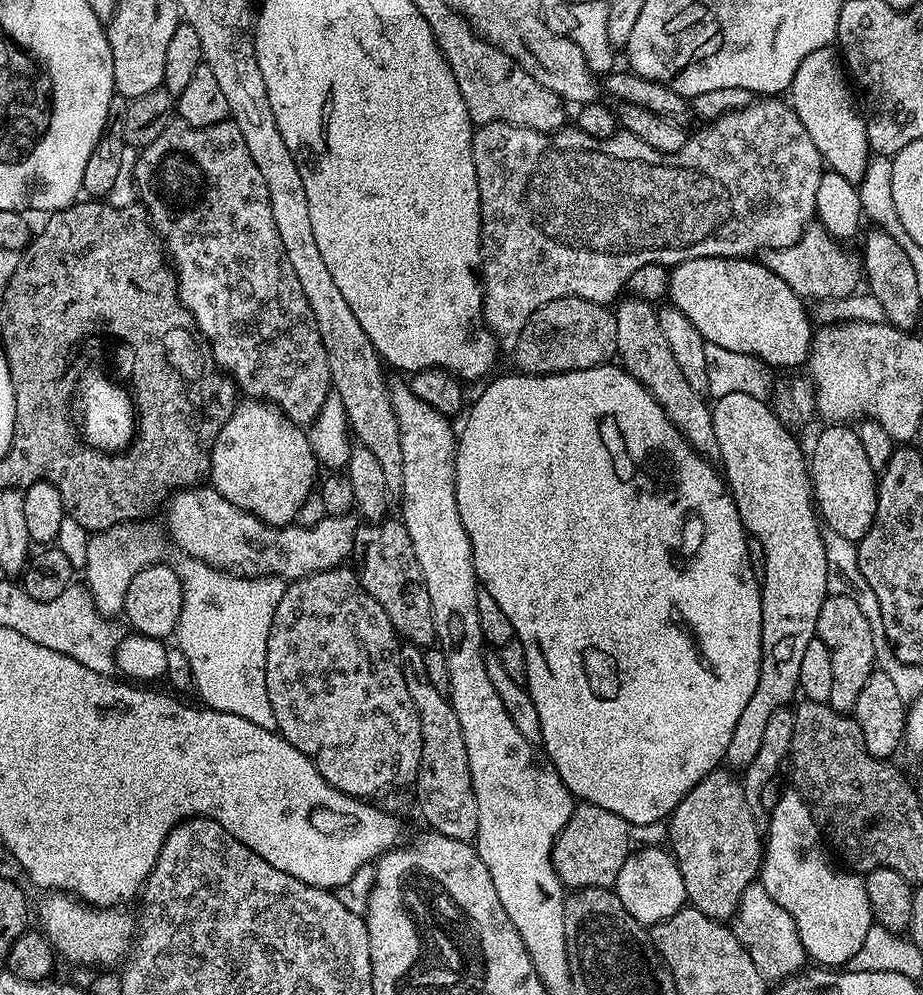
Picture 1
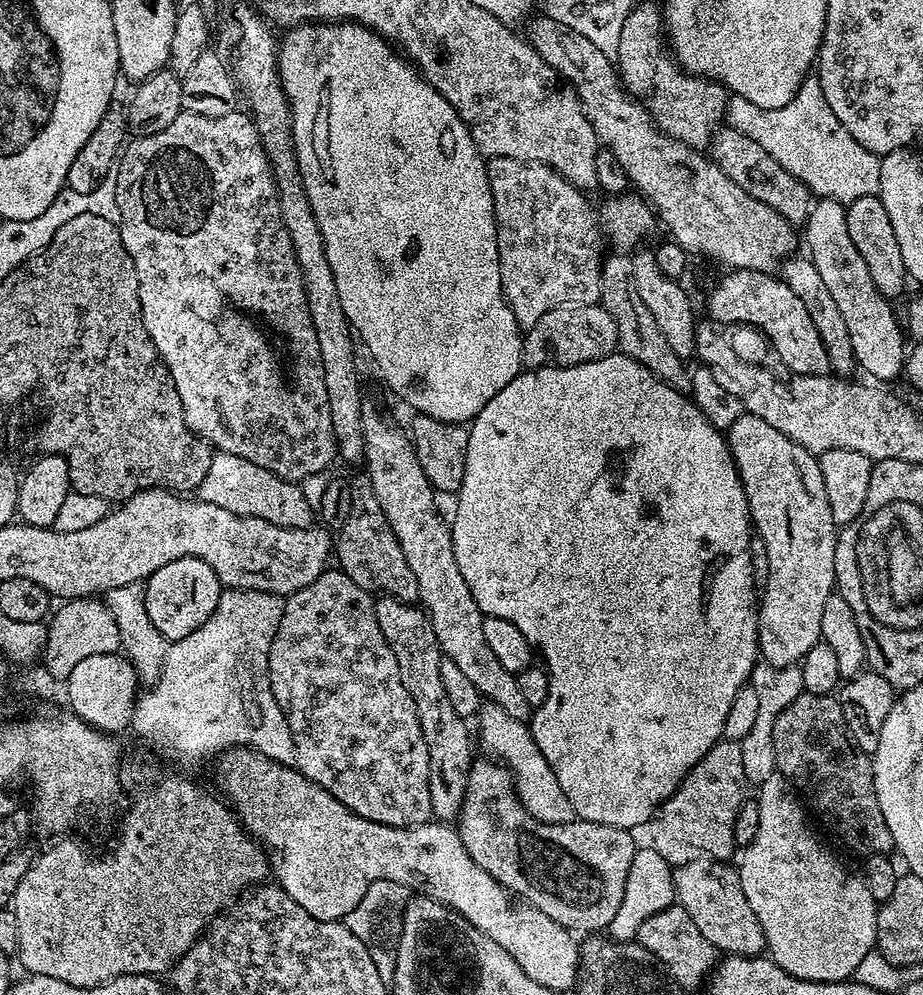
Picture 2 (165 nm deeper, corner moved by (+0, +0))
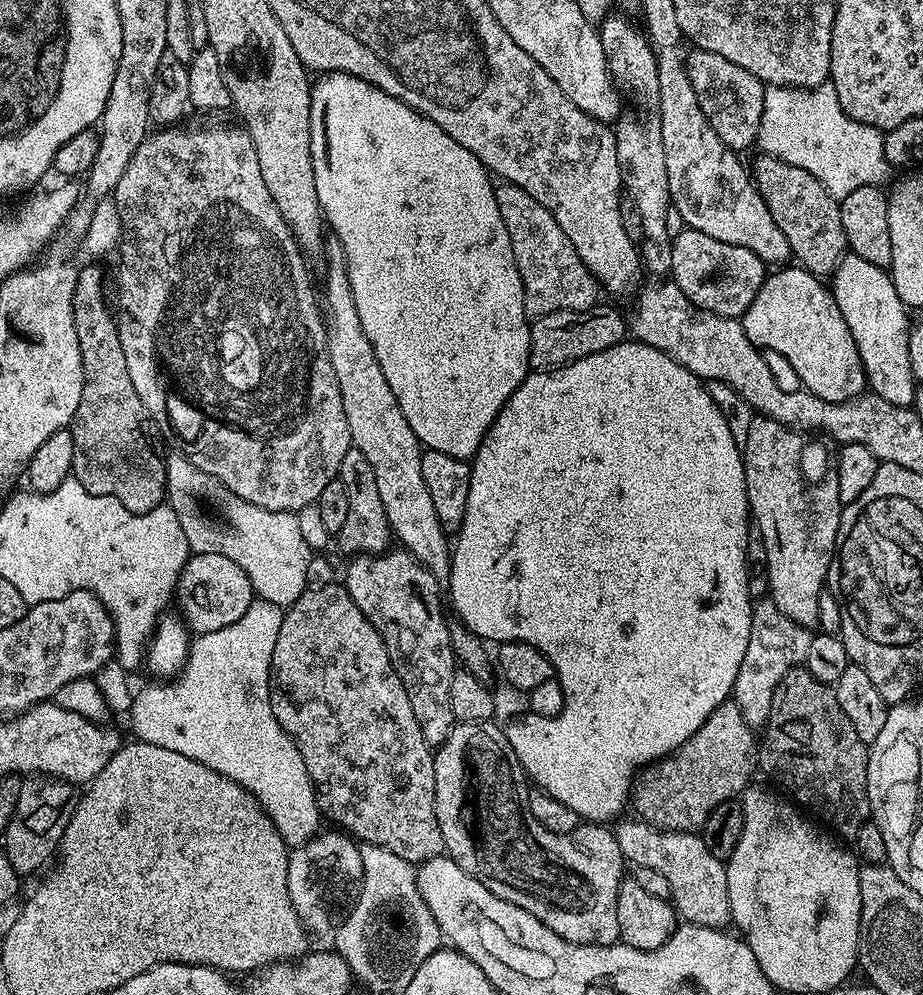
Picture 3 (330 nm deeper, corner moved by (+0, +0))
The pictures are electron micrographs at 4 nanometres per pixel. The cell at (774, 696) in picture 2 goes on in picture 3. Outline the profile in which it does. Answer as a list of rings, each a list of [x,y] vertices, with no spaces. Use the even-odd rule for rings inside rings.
[[[765,598],[753,607],[750,643],[746,646],[746,655],[742,666],[738,666],[738,678],[734,678],[731,699],[742,710],[742,718],[754,730],[763,729],[770,714],[770,702],[774,702],[774,690],[778,682],[790,669],[799,668],[810,651],[813,629],[804,628],[798,622],[786,618],[782,610],[770,598]]]

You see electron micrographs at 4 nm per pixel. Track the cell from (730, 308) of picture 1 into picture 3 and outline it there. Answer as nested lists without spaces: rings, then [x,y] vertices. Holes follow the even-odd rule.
[[[784,266],[773,272],[776,273],[765,279],[754,302],[744,311],[746,338],[756,348],[777,352],[804,383],[801,385],[826,402],[846,402],[865,395],[862,358],[831,287],[799,266]]]

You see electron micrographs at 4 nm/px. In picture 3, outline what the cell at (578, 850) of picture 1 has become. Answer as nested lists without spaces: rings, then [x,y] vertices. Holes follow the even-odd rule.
[[[483,720],[482,722],[470,722],[462,724],[457,722],[452,727],[452,733],[446,738],[446,742],[440,744],[434,752],[434,806],[436,807],[436,817],[438,826],[442,830],[444,839],[444,852],[451,856],[452,861],[466,874],[478,878],[486,890],[493,892],[498,898],[506,902],[514,902],[514,906],[522,906],[538,922],[542,922],[554,934],[561,936],[566,942],[571,944],[614,944],[620,940],[620,931],[618,930],[618,890],[620,883],[626,879],[626,861],[622,850],[616,841],[616,833],[611,827],[605,826],[600,822],[581,822],[573,832],[551,832],[546,830],[538,823],[535,818],[526,815],[522,807],[522,800],[516,797],[516,792],[512,789],[512,780],[508,777],[508,767],[516,764],[516,755],[508,741],[508,733],[503,727],[499,728],[496,722],[492,720]]]

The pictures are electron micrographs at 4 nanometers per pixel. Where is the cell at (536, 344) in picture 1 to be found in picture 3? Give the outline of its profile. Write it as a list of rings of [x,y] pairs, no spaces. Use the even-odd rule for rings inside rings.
[[[600,307],[535,317],[530,324],[529,365],[537,372],[549,372],[621,343],[626,336],[626,316],[616,308]]]

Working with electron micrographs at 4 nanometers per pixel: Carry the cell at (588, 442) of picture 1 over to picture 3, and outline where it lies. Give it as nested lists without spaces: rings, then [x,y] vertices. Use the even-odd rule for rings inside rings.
[[[635,338],[625,339],[619,344],[610,346],[598,354],[590,354],[573,364],[567,364],[561,368],[555,368],[549,372],[529,371],[528,377],[510,394],[510,398],[502,406],[496,421],[490,426],[490,430],[484,435],[484,441],[478,446],[475,456],[471,461],[472,473],[470,474],[470,498],[466,498],[466,514],[460,527],[455,533],[454,547],[452,548],[452,569],[446,581],[446,594],[452,598],[452,608],[456,611],[455,619],[469,628],[474,635],[485,642],[503,642],[505,640],[517,640],[534,646],[542,654],[546,654],[548,661],[552,663],[555,679],[560,681],[562,694],[564,695],[564,709],[549,720],[539,718],[527,718],[528,720],[516,720],[512,725],[507,725],[508,741],[516,755],[516,764],[524,767],[524,772],[533,780],[539,791],[550,794],[550,798],[558,798],[562,806],[570,806],[574,814],[578,814],[584,822],[612,822],[621,815],[624,804],[629,803],[632,795],[633,783],[642,768],[672,755],[687,740],[695,734],[698,726],[710,718],[718,706],[722,706],[725,700],[732,695],[734,678],[738,678],[738,666],[742,666],[742,658],[746,655],[746,646],[750,643],[750,626],[752,625],[752,610],[754,601],[748,592],[748,525],[750,513],[748,510],[748,495],[746,494],[746,474],[744,473],[744,458],[741,445],[734,442],[734,434],[730,434],[730,426],[726,426],[726,418],[722,418],[722,410],[714,406],[714,398],[710,398],[705,381],[696,376],[686,366],[674,362],[660,348],[649,344],[642,344]]]

